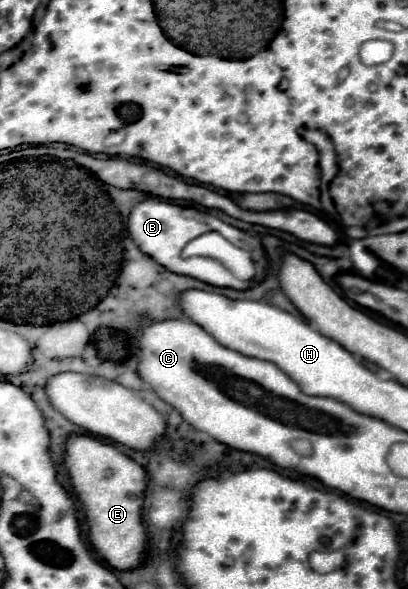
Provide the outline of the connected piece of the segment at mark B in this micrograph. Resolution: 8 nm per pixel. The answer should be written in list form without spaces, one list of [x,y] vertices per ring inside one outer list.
[[[149,196],[141,202],[137,202],[129,214],[129,220],[127,220],[127,228],[129,228],[129,234],[133,238],[133,242],[139,246],[139,250],[143,250],[147,256],[151,256],[153,260],[157,260],[161,266],[165,266],[167,270],[175,272],[175,274],[187,274],[187,276],[193,276],[193,278],[199,278],[207,284],[213,284],[213,286],[221,286],[221,288],[235,288],[235,290],[245,290],[249,288],[249,282],[241,282],[237,280],[227,268],[223,268],[219,262],[215,260],[209,260],[209,258],[191,258],[191,260],[185,260],[181,258],[181,250],[187,242],[191,242],[193,238],[205,234],[207,230],[217,230],[221,232],[229,242],[233,242],[235,246],[247,250],[251,254],[251,258],[255,260],[255,266],[257,266],[257,278],[263,278],[265,276],[265,270],[267,270],[267,258],[263,254],[263,246],[261,246],[261,238],[257,236],[251,236],[231,224],[225,224],[223,220],[219,220],[217,216],[211,216],[209,212],[205,210],[199,210],[199,208],[193,208],[193,206],[179,206],[175,202],[167,202],[163,198],[157,198],[157,196]]]

